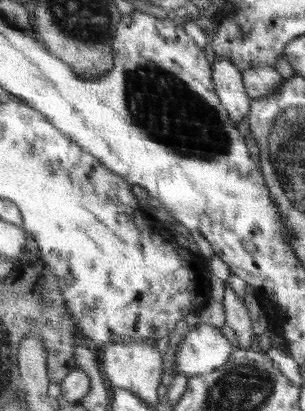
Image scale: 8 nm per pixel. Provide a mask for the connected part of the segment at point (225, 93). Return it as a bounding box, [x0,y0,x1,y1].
[212,58,251,122]

